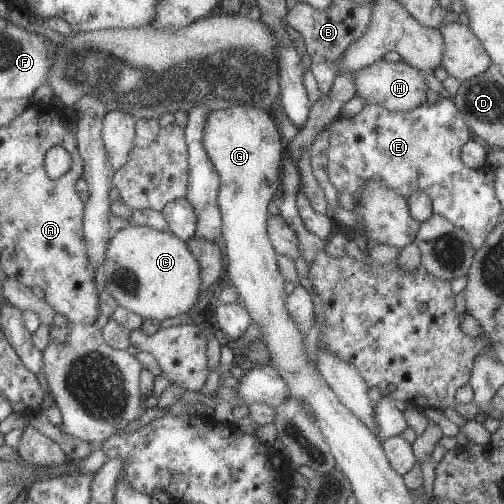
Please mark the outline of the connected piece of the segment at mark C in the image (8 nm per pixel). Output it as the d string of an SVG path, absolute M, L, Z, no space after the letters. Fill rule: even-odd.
M128 224L123 229L111 233L104 256L105 289L113 300L123 308L138 314L143 320L173 318L185 314L197 302L202 290L200 266L187 248L186 241L177 238L171 231L160 231L145 225Z

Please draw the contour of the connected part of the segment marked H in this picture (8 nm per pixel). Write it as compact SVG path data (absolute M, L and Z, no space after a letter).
M379 59L373 61L373 64L363 67L359 72L355 72L355 95L361 97L363 102L367 104L379 105L393 112L413 110L421 103L426 102L425 92L428 88L425 83L425 75L426 73L409 66L403 60L390 63Z

